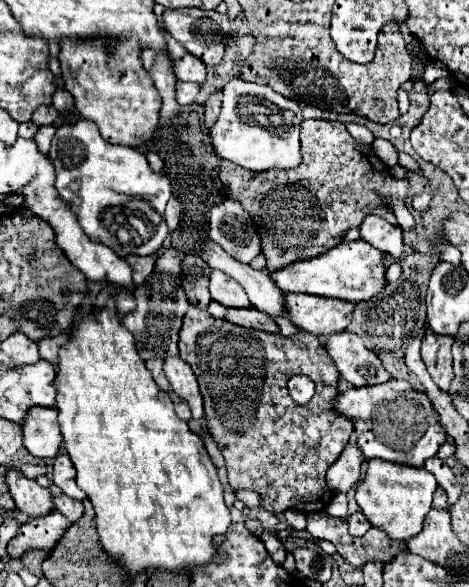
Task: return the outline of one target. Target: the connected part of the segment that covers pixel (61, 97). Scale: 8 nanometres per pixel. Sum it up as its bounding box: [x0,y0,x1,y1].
[53,88,75,112]

